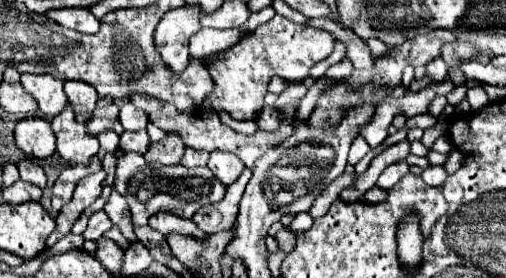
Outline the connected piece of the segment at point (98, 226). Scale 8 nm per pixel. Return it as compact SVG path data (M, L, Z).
M97 211L89 217L89 225L87 225L87 231L83 233L85 239L99 239L107 229L111 229L113 223L111 219L107 217L105 211Z

